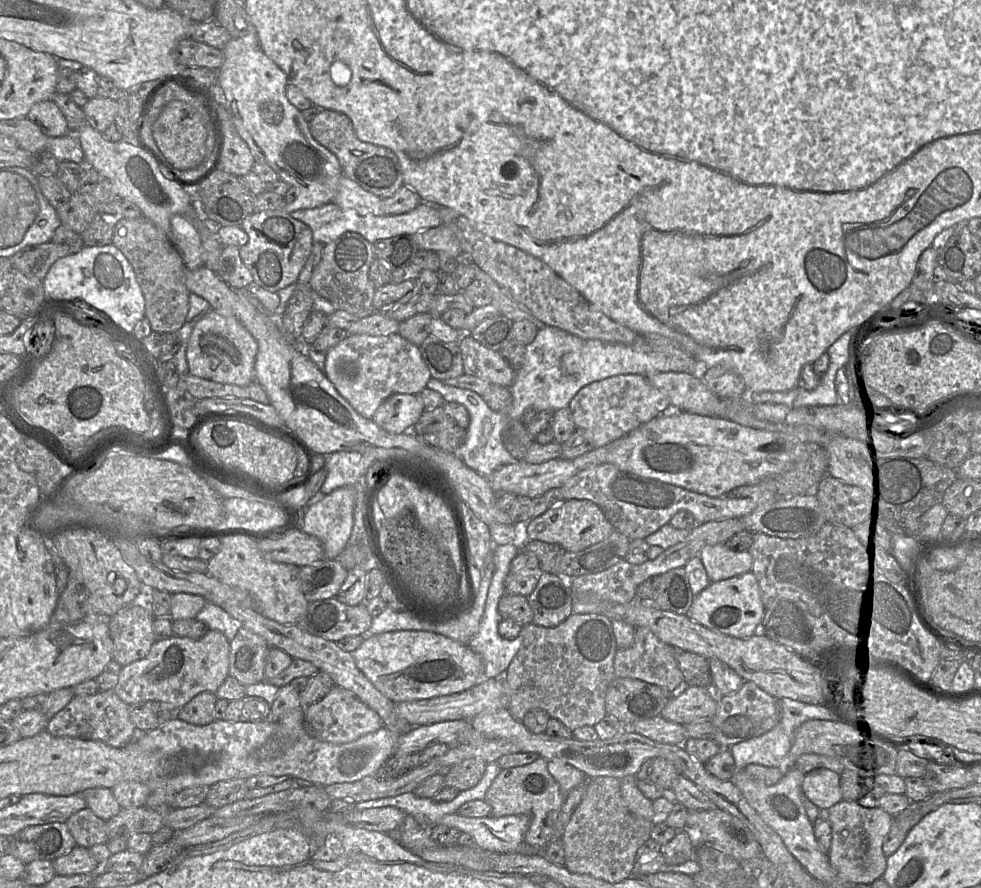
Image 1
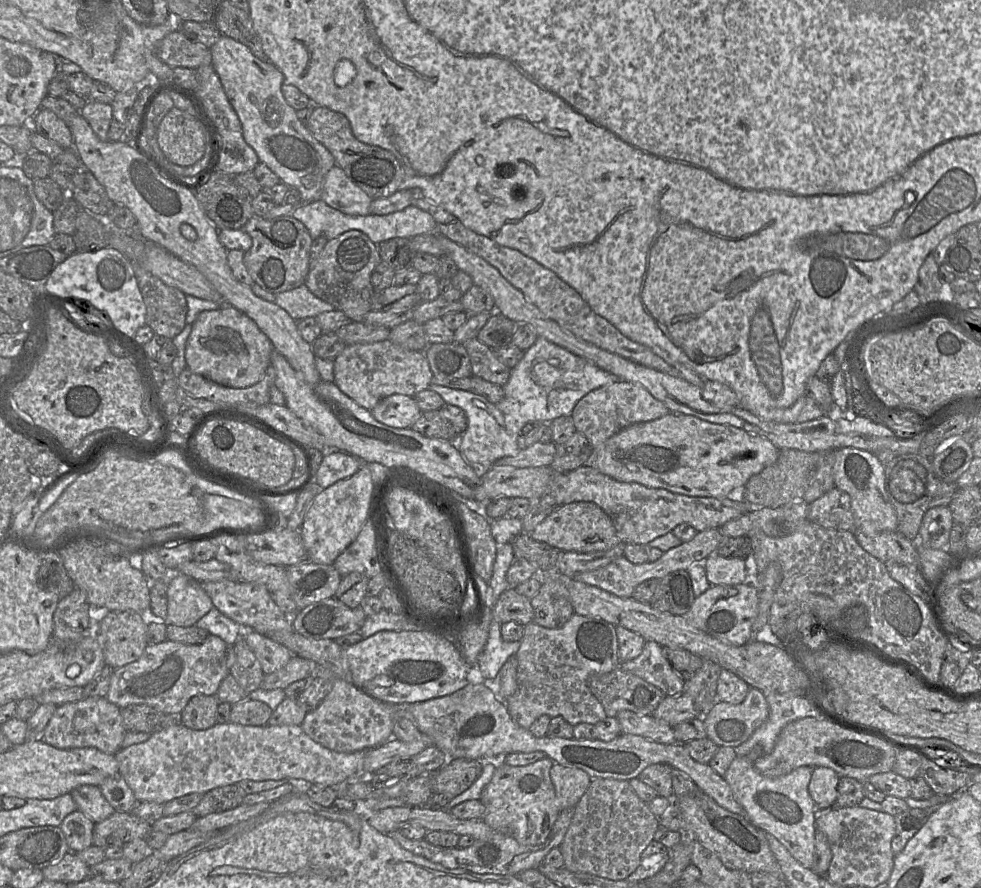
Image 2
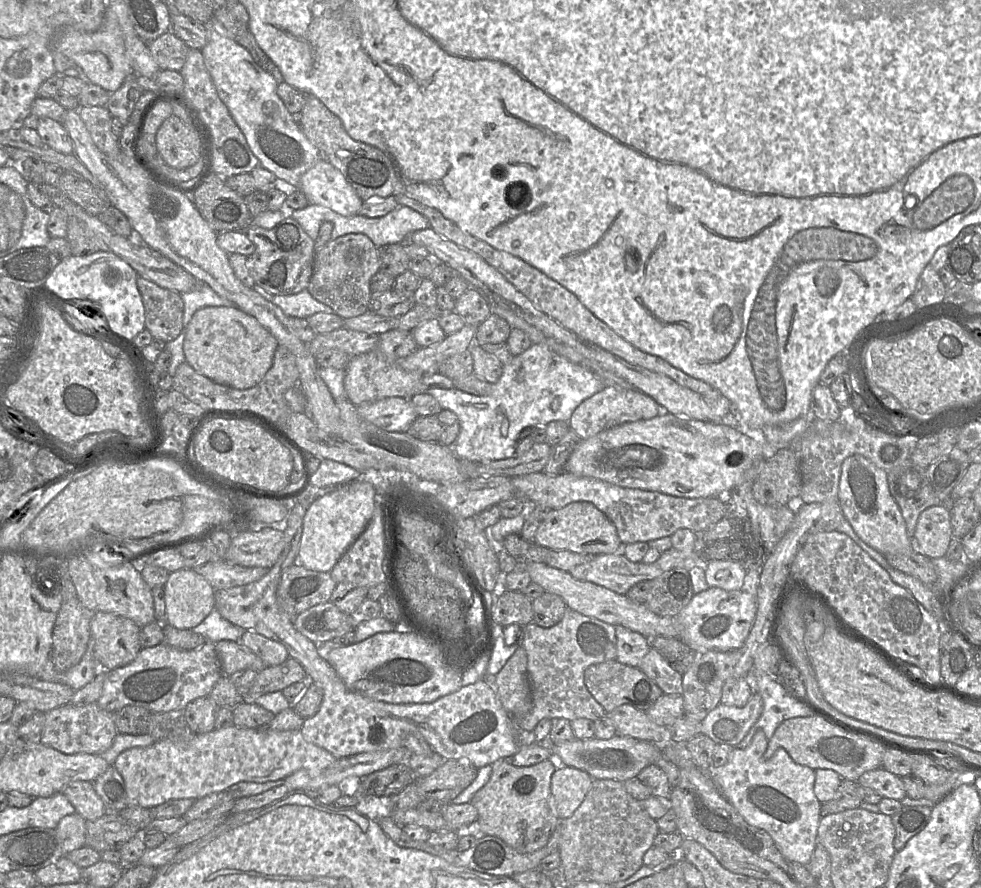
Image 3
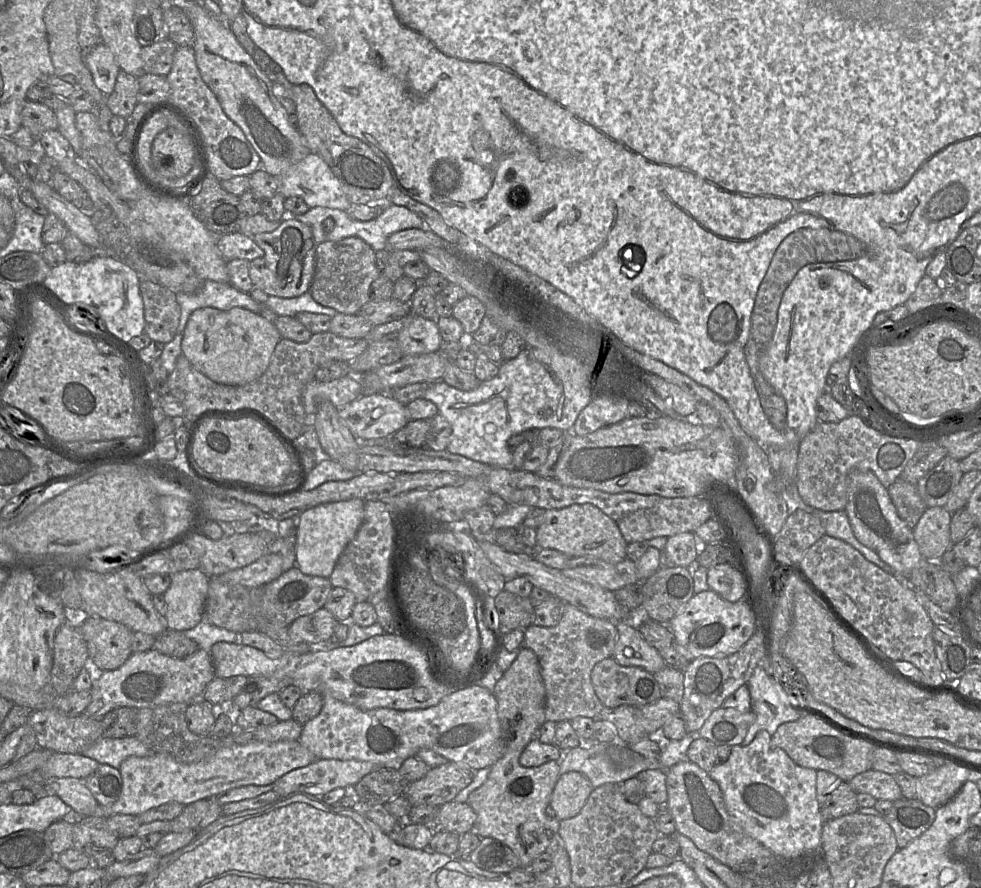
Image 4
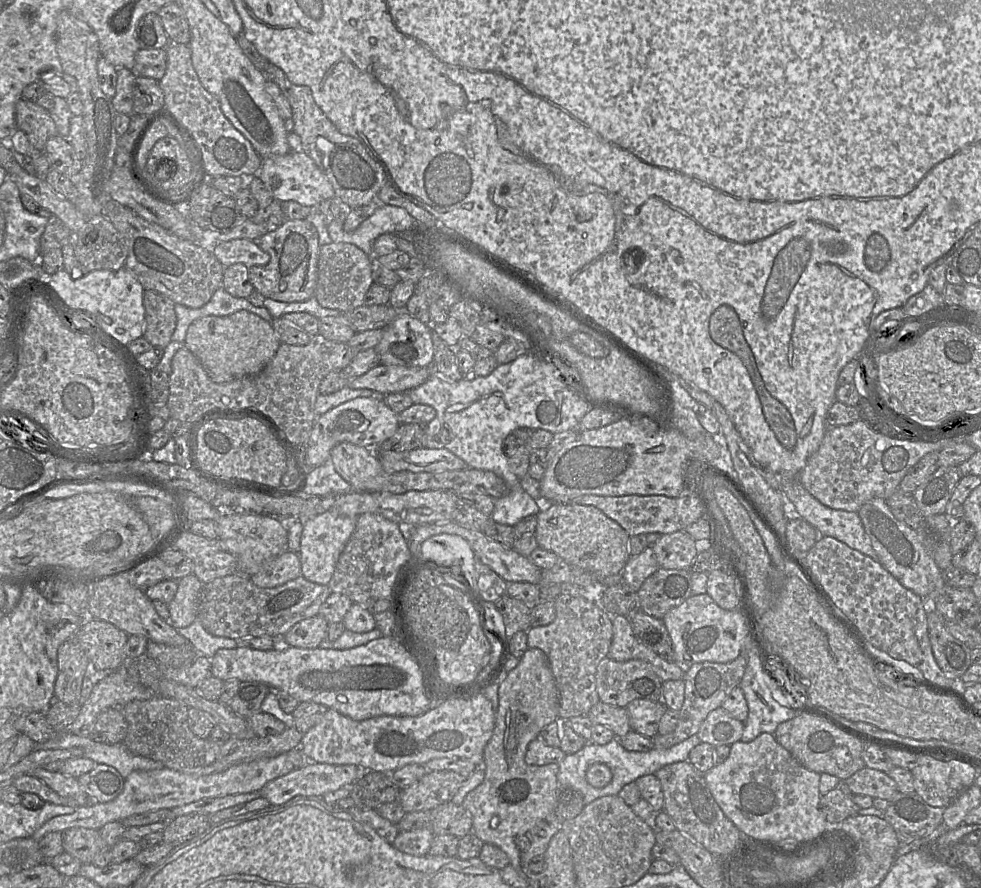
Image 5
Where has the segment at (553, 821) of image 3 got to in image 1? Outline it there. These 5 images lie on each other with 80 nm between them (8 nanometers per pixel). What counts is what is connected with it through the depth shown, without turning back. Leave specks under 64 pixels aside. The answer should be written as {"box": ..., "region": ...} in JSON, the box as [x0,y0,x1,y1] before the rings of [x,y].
{"box":[484,757,565,850],"region":[[[539,757],[524,766],[501,769],[489,786],[484,799],[491,806],[491,816],[527,816],[529,826],[524,835],[524,843],[541,850],[556,835],[556,822],[565,797],[559,784],[549,773],[547,764],[545,758]]]}

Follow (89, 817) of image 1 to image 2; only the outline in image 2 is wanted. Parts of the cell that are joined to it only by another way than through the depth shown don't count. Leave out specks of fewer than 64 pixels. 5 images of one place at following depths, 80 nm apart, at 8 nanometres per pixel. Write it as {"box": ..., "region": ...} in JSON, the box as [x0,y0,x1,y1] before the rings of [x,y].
{"box":[60,810,95,853],"region":[[[80,810],[68,814],[60,825],[69,850],[78,853],[93,845],[92,836],[95,823]]]}

